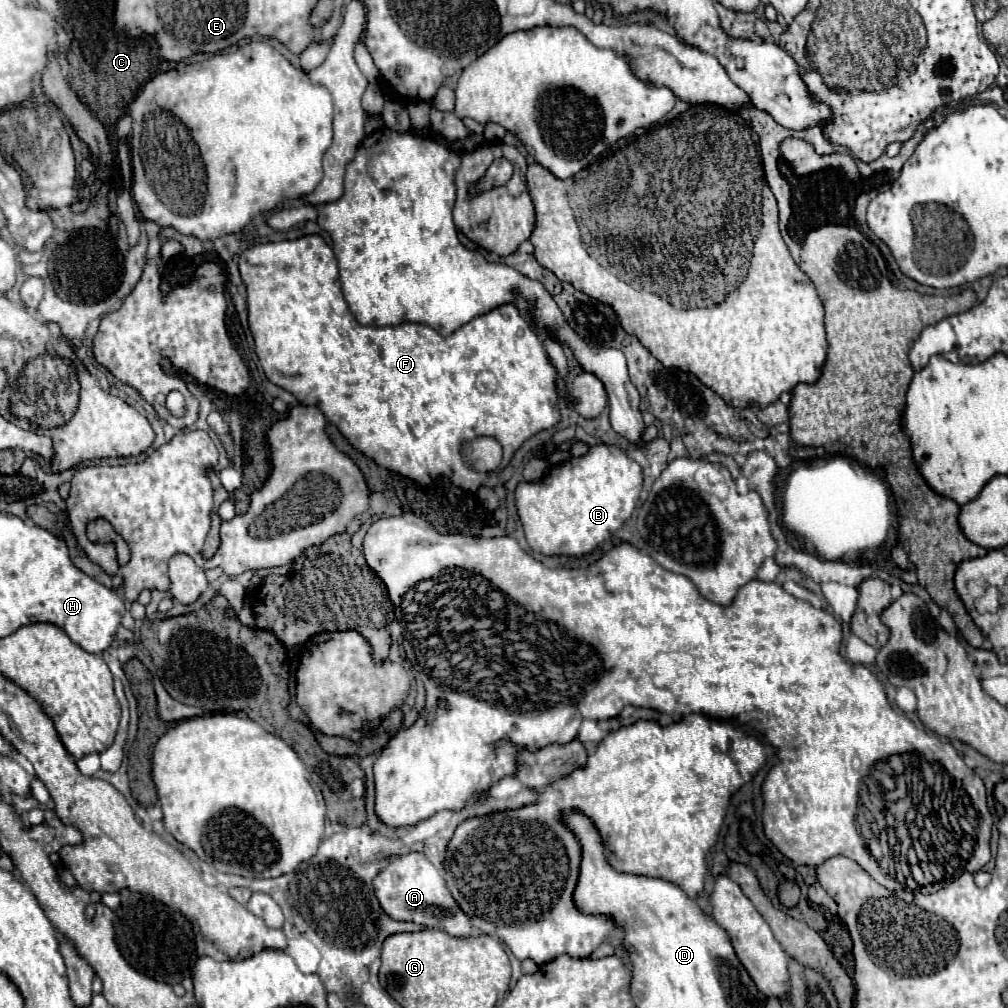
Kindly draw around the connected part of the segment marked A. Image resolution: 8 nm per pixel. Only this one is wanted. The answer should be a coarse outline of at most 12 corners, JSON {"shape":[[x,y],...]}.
{"shape":[[423,853],[391,859],[375,877],[389,917],[473,935]]}

